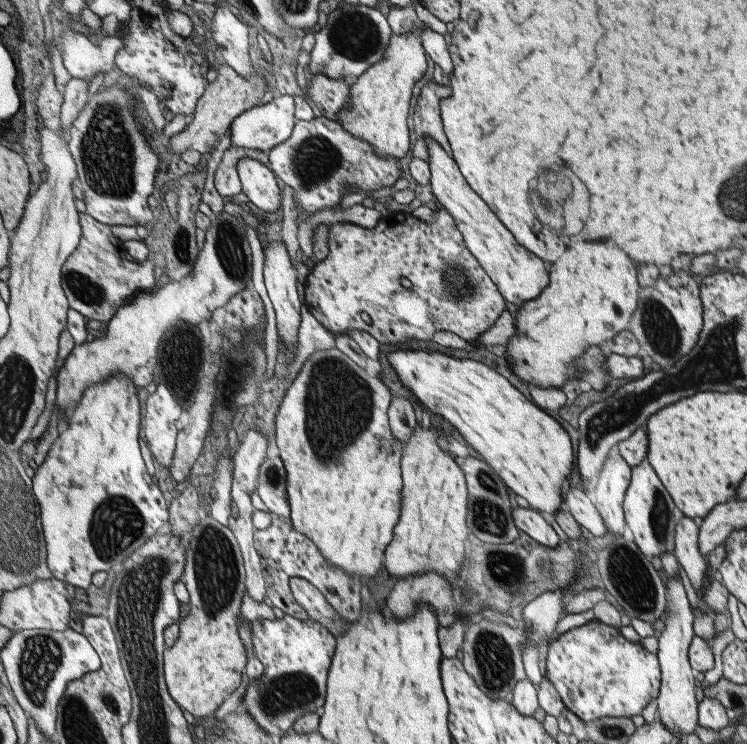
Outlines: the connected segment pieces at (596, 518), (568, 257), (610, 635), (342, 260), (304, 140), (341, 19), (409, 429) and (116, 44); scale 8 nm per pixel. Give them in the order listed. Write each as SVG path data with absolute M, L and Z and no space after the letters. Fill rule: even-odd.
M568 487L565 503L564 508L568 509L578 525L586 528L595 537L605 537L607 533L606 525L604 525L604 520L600 517L600 513L588 491L583 492L578 488Z
M610 240L604 242L576 242L562 253L549 273L549 286L534 300L526 301L518 308L516 314L516 332L507 342L506 348L513 373L534 386L540 388L558 388L564 386L570 376L574 376L574 366L586 348L601 346L612 341L618 333L629 329L633 314L640 305L640 279L637 268L630 262L630 258Z
M594 618L588 624L572 628L549 643L543 671L545 677L560 692L566 708L583 721L590 722L604 717L631 718L642 714L650 700L659 695L661 666L658 666L658 659L640 642L627 639L617 627L608 626Z
M441 205L436 211L434 222L424 222L416 218L411 212L390 211L389 215L382 216L378 224L371 229L362 228L355 224L336 222L330 225L328 236L330 251L328 257L316 263L312 271L303 271L303 281L305 305L309 308L312 316L315 316L324 325L324 328L333 334L340 334L340 332L346 332L346 330L364 330L382 344L390 344L390 342L408 342L413 338L416 340L422 340L422 338L431 340L439 330L444 330L461 336L465 341L477 340L479 336L485 335L486 331L496 324L497 318L506 311L506 302L504 302L504 296L500 296L497 283L490 280L489 274L482 270L483 266L478 264L477 257L465 245L464 236L458 230L455 218ZM400 278L408 278L412 282L412 289L405 288L400 283Z
M314 117L312 120L296 119L291 137L282 144L271 148L268 152L269 164L274 174L283 180L284 186L294 189L293 198L300 202L300 213L316 213L322 209L330 209L340 203L346 190L380 190L384 186L392 186L400 178L400 161L398 158L377 154L368 140L354 136L345 130L342 124L328 117Z
M343 2L328 15L326 27L314 35L315 45L310 52L309 64L311 74L326 74L337 80L346 78L352 83L372 65L382 61L393 32L386 16L376 8Z
M395 396L391 400L388 416L394 438L403 445L407 444L415 433L415 428L419 425L412 404L408 400L404 400L404 398Z
M71 26L62 36L62 55L67 70L76 78L94 80L100 72L116 68L116 56L125 47L120 36L105 36L96 46L88 35L74 32Z

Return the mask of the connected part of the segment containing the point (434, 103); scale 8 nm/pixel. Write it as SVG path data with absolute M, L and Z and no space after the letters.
M431 79L422 87L418 97L418 108L414 111L414 131L418 139L414 147L414 157L424 161L429 160L428 147L425 137L432 137L441 143L446 151L452 156L450 143L445 136L440 110L440 101L448 98L452 89L447 85L440 85Z

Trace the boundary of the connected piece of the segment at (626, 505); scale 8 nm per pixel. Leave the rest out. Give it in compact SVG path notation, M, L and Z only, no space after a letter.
M642 462L631 468L630 485L624 495L623 509L625 522L634 533L635 543L646 556L651 558L660 556L662 552L674 552L676 525L680 523L685 514L674 506L670 494L666 492L666 488L662 486L662 482L658 480L658 476L654 474L648 462Z

